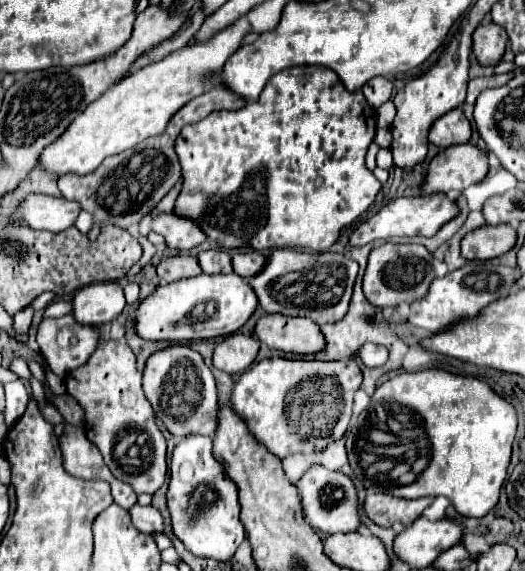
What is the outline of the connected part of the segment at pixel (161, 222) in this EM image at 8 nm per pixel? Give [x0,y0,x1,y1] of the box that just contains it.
[139,213,205,249]

